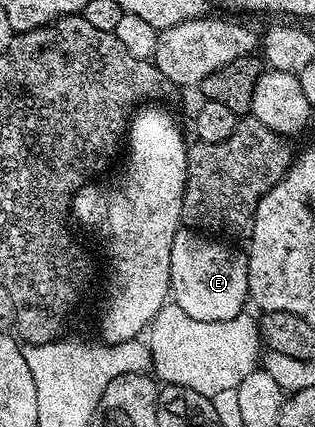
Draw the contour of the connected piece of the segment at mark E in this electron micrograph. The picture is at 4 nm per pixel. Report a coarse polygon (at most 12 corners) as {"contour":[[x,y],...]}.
{"contour":[[187,228],[166,258],[170,301],[199,321],[237,317],[246,253]]}

